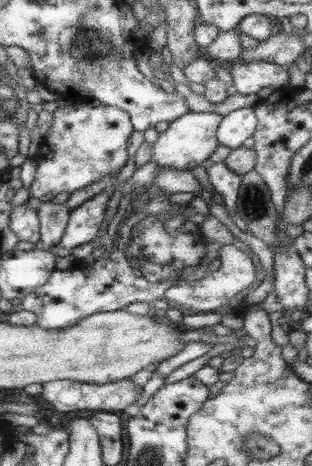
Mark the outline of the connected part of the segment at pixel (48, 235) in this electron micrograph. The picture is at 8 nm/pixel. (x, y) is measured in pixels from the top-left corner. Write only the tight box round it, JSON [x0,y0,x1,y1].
[36,200,69,247]

